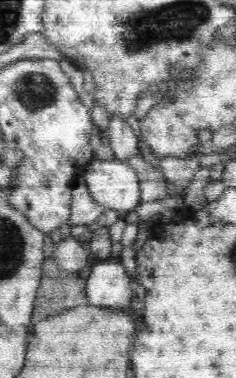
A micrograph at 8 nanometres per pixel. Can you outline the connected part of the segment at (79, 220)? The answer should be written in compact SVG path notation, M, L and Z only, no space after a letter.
M83 174L77 177L76 185L73 187L71 195L72 204L70 206L70 218L68 219L68 224L71 227L90 225L94 220L102 216L106 209L92 200L87 184L84 182Z

